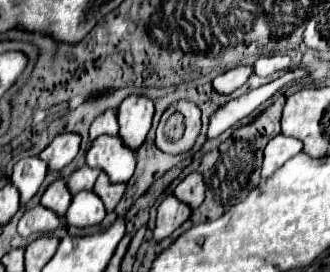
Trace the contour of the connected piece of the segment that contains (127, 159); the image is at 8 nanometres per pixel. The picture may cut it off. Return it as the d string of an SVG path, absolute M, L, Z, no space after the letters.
M100 135L92 141L86 163L90 167L100 167L108 173L112 183L126 183L136 167L136 155L132 149L124 147L124 141L110 135Z

